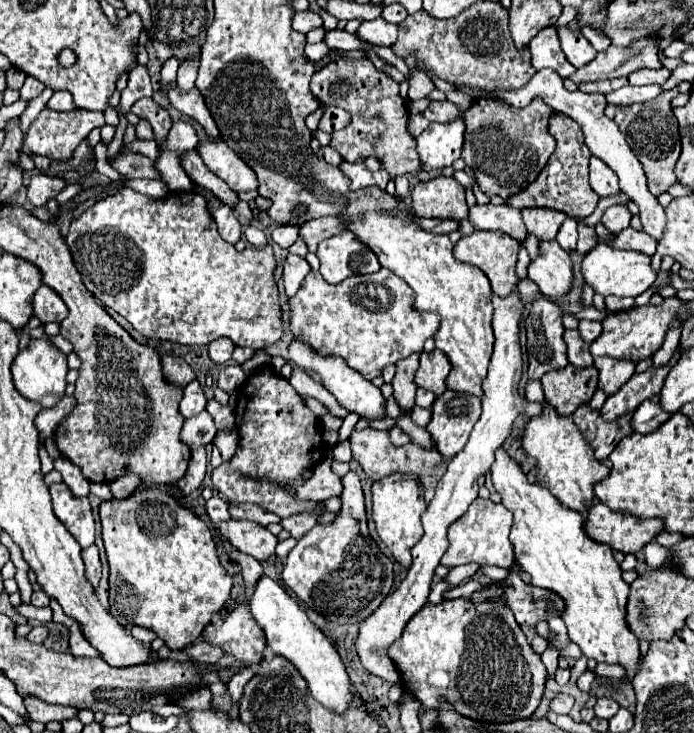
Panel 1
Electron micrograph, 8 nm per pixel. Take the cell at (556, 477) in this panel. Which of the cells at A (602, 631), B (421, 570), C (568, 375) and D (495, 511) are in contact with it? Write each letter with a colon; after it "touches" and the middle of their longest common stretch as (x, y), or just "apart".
A: touches (558, 499)
B: touches (540, 413)
C: touches (556, 409)
D: apart

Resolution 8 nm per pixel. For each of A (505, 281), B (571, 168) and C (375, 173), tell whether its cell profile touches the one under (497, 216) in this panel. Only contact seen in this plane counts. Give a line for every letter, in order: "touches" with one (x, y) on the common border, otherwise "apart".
A: touches (502, 232)
B: touches (513, 207)
C: apart

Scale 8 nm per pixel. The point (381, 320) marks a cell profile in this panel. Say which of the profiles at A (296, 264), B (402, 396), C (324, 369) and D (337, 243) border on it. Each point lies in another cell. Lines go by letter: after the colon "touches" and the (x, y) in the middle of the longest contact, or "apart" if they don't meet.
A: touches (300, 285)
B: touches (407, 356)
C: touches (333, 356)
D: touches (346, 277)

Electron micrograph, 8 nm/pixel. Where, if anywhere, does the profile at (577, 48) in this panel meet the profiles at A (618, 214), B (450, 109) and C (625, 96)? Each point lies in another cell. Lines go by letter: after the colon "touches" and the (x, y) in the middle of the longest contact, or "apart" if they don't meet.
A: apart
B: apart
C: apart

